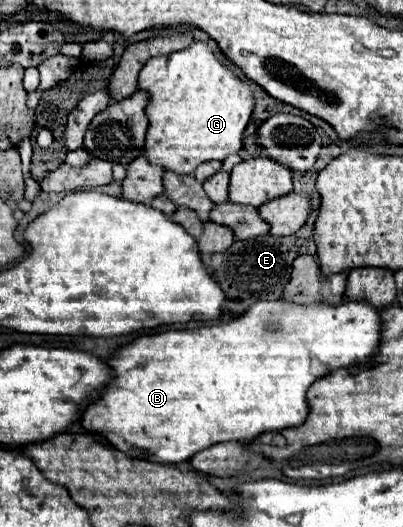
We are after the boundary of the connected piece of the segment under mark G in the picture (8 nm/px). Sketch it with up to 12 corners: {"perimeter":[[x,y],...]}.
{"perimeter":[[205,42],[151,58],[143,150],[193,174],[243,148],[253,94]]}

